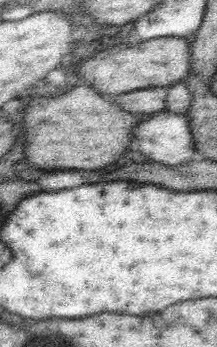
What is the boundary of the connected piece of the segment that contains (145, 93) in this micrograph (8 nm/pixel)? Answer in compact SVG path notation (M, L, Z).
M167 87L142 88L112 98L127 112L149 116L166 111Z

